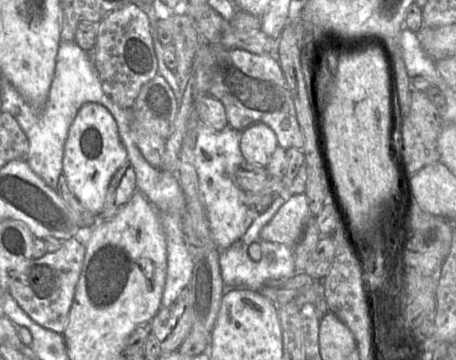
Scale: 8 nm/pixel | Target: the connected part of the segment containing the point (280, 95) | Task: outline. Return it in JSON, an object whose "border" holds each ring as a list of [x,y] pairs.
{"border":[[[214,48],[213,78],[209,95],[224,105],[228,125],[239,131],[260,122],[268,125],[276,134],[278,145],[285,150],[303,148],[304,138],[296,117],[294,101],[287,87],[279,62],[268,54],[254,54],[240,48]]]}

